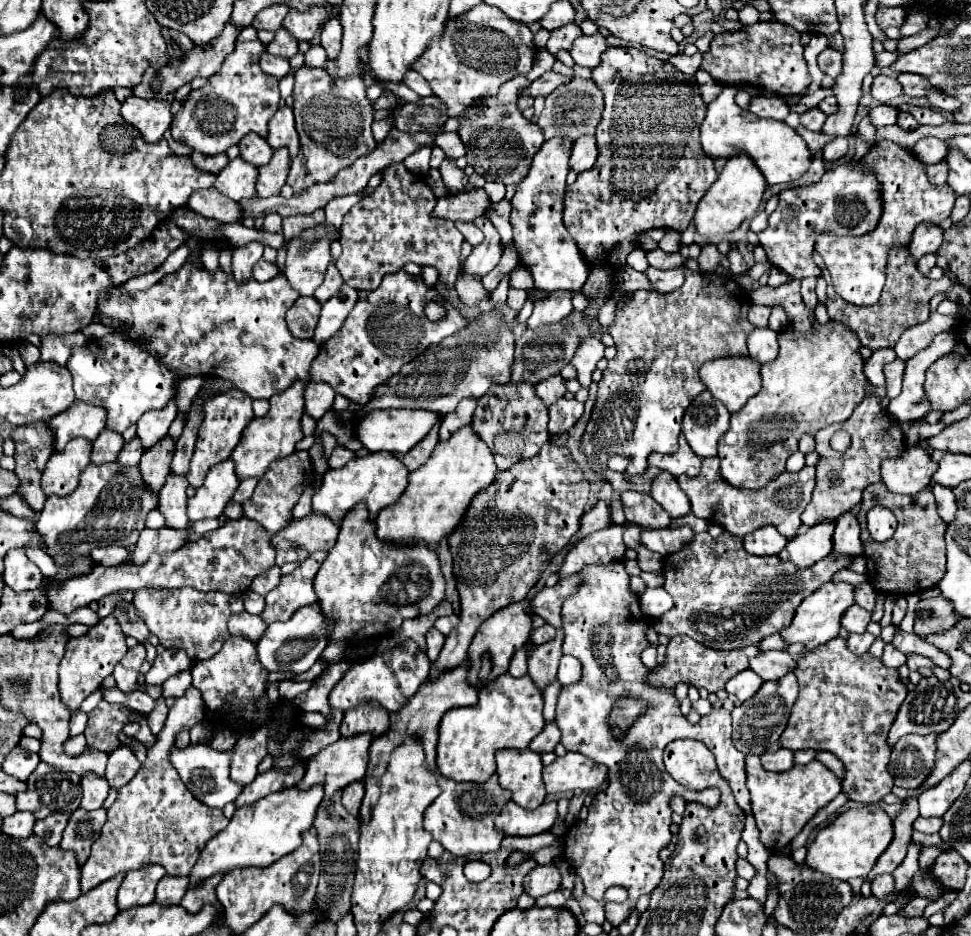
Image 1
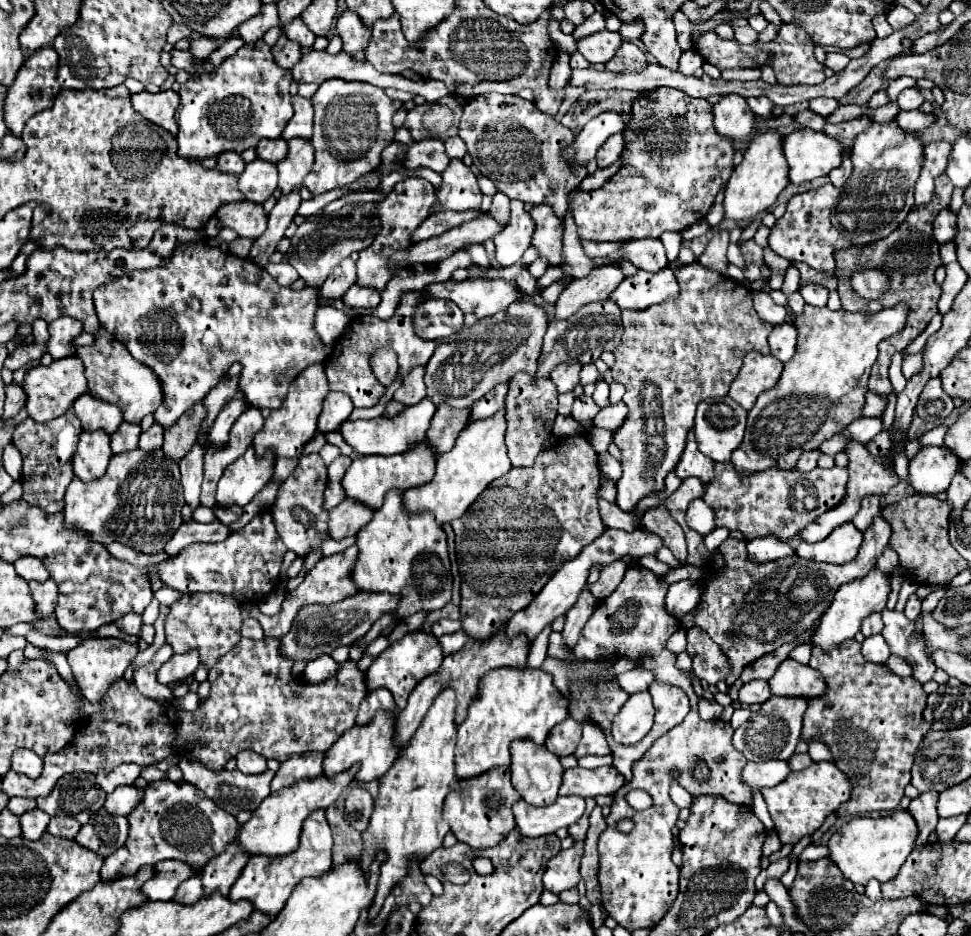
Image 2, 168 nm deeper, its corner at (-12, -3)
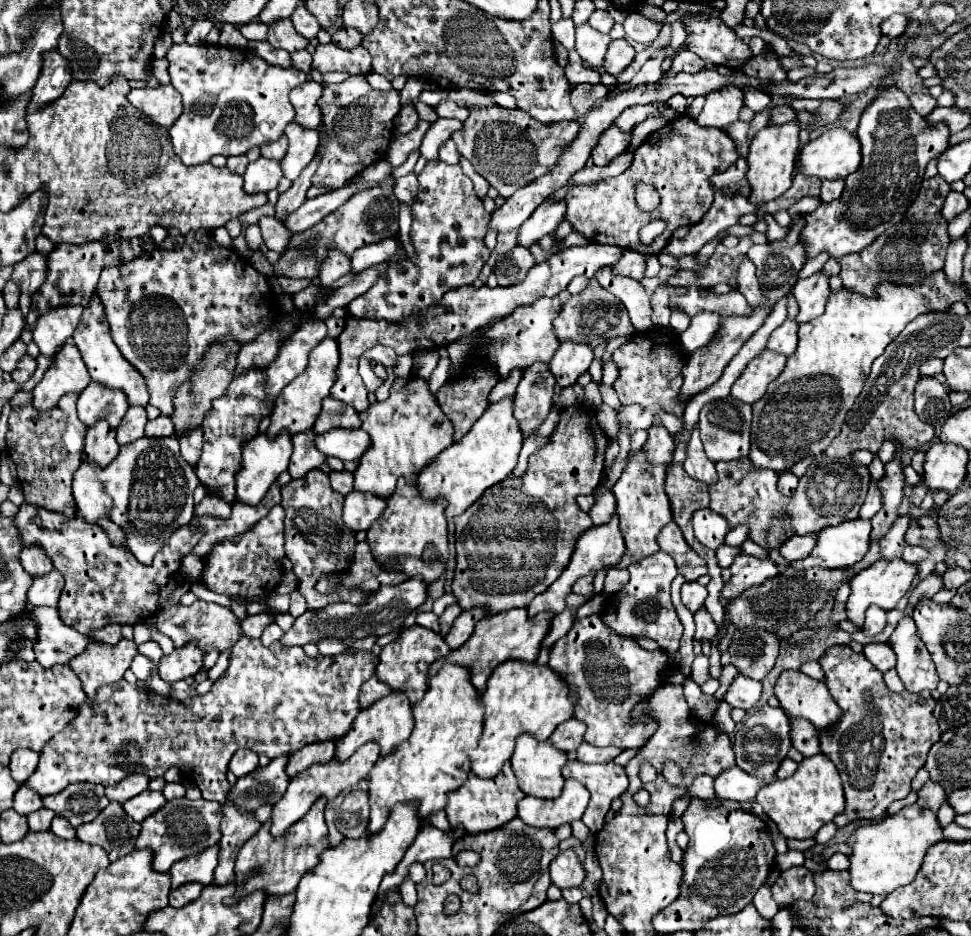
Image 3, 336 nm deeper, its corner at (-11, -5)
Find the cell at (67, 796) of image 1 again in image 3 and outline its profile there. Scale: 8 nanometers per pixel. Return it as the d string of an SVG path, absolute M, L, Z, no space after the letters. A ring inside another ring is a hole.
M68 785L64 793L48 795L42 799L46 809L52 809L58 817L64 817L72 827L90 823L110 801L104 795L102 785Z

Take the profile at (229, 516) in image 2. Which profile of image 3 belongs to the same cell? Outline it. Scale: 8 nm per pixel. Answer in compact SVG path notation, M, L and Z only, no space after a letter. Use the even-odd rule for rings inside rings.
M206 495L196 507L194 507L194 515L202 517L202 515L212 515L212 517L228 517L230 513L230 505L220 501L220 497L216 495Z

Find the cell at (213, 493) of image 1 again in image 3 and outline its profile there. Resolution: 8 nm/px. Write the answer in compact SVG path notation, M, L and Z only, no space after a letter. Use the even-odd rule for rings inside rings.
M284 429L280 435L270 439L264 433L258 433L242 451L242 469L236 475L236 499L248 501L248 505L258 505L270 485L278 479L282 471L288 469L288 459L292 455L292 435Z

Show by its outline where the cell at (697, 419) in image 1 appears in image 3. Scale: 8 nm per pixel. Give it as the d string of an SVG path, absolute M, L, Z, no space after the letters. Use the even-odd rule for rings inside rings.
M734 397L716 399L702 407L700 411L700 439L710 461L732 461L748 455L750 451L750 425L752 425L752 407L748 403L736 401Z

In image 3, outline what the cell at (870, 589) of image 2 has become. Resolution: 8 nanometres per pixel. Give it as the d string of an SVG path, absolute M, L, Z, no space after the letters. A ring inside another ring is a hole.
M878 559L874 565L870 565L868 569L860 571L856 577L850 579L852 593L850 593L850 599L846 603L848 619L852 623L856 623L858 627L862 627L864 611L870 605L878 605L884 611L894 609L896 603L908 593L908 589L910 589L910 585L912 585L916 575L918 575L918 565L914 565L914 563L906 563L904 559Z

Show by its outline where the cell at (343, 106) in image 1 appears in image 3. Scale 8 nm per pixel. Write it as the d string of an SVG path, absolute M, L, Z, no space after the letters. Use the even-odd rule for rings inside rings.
M350 77L338 85L324 85L320 97L322 133L320 133L320 167L312 177L318 187L338 189L354 179L364 167L382 161L394 137L394 117L400 111L400 93L376 91L366 77Z

